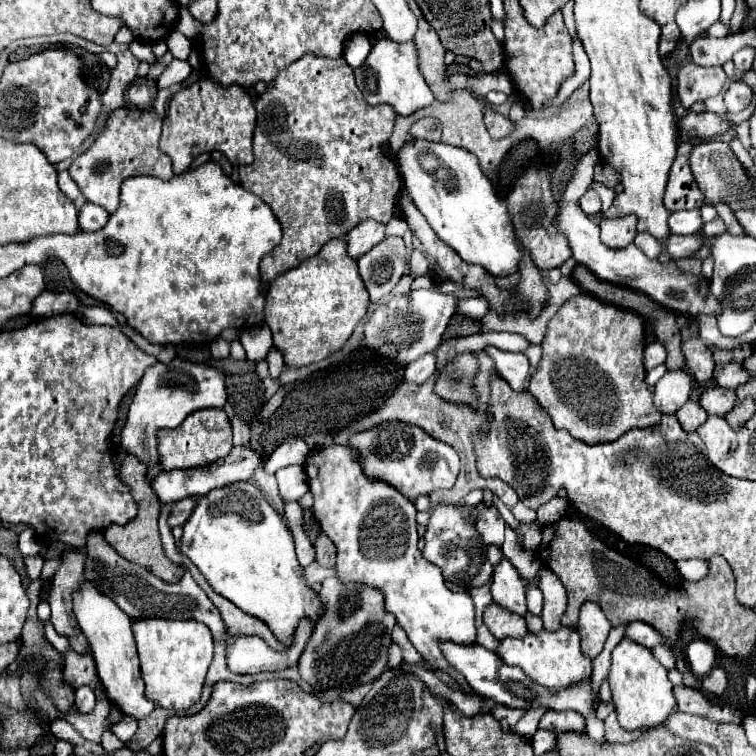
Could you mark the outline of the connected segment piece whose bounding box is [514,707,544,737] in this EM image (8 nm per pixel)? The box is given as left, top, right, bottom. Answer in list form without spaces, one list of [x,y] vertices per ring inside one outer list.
[[[540,707],[540,709],[528,709],[528,711],[524,713],[524,717],[518,721],[518,725],[514,727],[514,731],[516,731],[518,735],[532,737],[532,735],[536,733],[536,729],[538,729],[538,721],[540,721],[542,715],[544,715],[544,709],[542,709],[542,707]]]

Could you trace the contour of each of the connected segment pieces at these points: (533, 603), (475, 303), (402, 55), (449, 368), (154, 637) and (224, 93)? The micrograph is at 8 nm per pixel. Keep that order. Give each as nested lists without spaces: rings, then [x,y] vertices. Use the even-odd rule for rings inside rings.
[[[528,585],[528,611],[534,615],[540,615],[542,605],[544,605],[542,591],[536,585]]]
[[[463,298],[458,302],[458,314],[464,317],[472,317],[474,319],[481,319],[490,310],[490,305],[487,300],[481,298]]]
[[[380,39],[372,47],[364,65],[354,69],[354,75],[358,89],[364,93],[370,105],[392,105],[398,115],[412,115],[414,111],[428,107],[434,101],[434,95],[418,69],[418,51],[414,41],[396,43],[392,39]]]
[[[472,351],[458,353],[452,361],[446,363],[440,371],[436,371],[434,393],[444,401],[456,405],[470,405],[478,409],[478,395],[472,387],[472,381],[478,373],[478,355]]]
[[[138,619],[132,621],[146,697],[162,709],[184,711],[200,701],[206,671],[214,657],[214,639],[206,625],[194,619]]]
[[[212,79],[196,81],[190,87],[178,91],[170,105],[162,127],[160,149],[172,159],[174,173],[184,173],[190,163],[208,151],[222,151],[232,165],[252,163],[252,131],[256,125],[254,100],[242,87],[222,87]]]

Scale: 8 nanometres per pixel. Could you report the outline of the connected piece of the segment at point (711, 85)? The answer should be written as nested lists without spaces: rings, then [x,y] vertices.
[[[686,63],[678,71],[678,87],[676,95],[682,107],[690,109],[696,101],[706,101],[720,93],[726,81],[726,73],[722,67],[700,67],[694,63]]]

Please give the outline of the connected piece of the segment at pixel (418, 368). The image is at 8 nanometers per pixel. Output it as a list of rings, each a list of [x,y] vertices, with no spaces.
[[[428,353],[408,364],[404,372],[404,380],[422,384],[435,373],[436,355]]]

